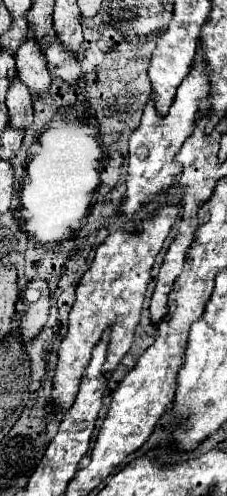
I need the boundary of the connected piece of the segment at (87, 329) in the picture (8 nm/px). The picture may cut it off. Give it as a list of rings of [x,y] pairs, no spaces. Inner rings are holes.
[[[175,205],[161,207],[155,217],[143,221],[139,233],[111,233],[103,245],[99,245],[93,265],[81,277],[77,285],[77,299],[69,313],[69,331],[59,347],[59,363],[53,377],[53,393],[49,397],[53,411],[69,411],[75,401],[83,371],[89,365],[91,349],[99,343],[105,329],[111,329],[111,341],[107,349],[107,363],[103,373],[113,373],[125,353],[131,349],[133,331],[139,323],[141,305],[151,281],[151,267],[161,251],[177,217]]]

